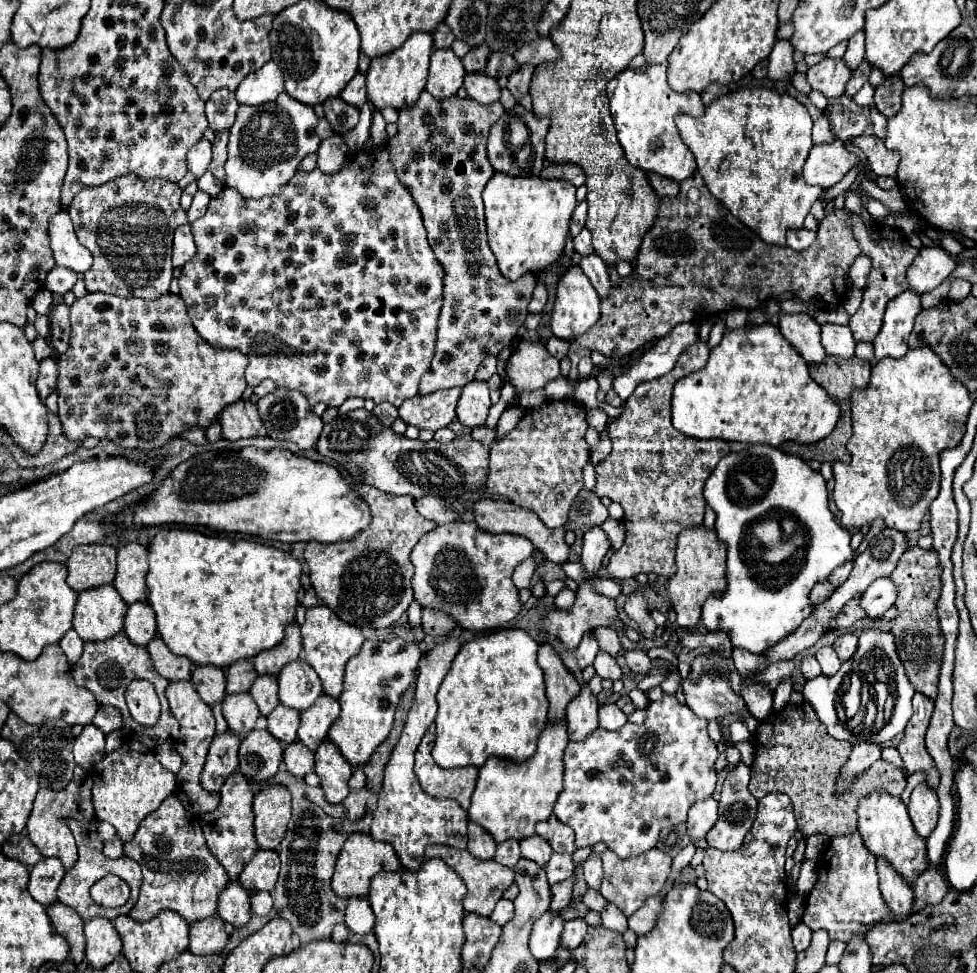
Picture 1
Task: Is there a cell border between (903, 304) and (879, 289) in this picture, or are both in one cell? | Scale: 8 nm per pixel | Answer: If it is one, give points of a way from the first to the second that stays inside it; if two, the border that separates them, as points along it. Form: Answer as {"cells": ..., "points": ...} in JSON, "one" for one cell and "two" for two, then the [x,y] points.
{"cells":"two","points":[[873,343],[882,328],[887,304],[900,295],[900,293],[909,290]]}

